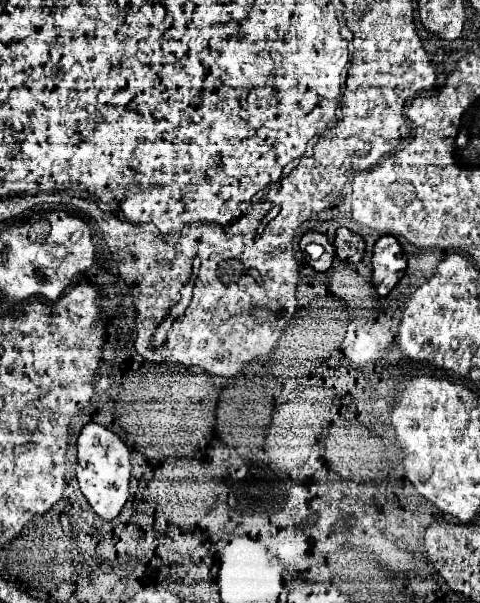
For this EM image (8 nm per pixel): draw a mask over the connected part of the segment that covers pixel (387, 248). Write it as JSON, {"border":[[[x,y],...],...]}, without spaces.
{"border":[[[381,236],[373,248],[373,286],[379,296],[387,296],[405,274],[407,258],[393,236]]]}

